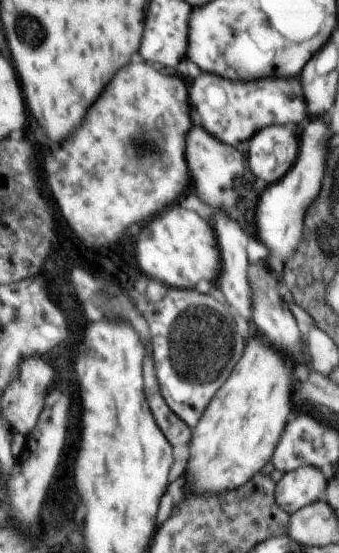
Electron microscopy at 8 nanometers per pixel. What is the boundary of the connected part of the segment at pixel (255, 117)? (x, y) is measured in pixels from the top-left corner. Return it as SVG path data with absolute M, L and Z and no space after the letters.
M213 74L197 76L195 84L189 90L189 104L192 124L201 126L211 134L217 142L236 147L240 142L250 140L257 132L269 126L283 126L283 124L301 124L307 116L307 104L303 98L303 88L298 78L265 78L253 82L231 82L227 78L219 78Z

